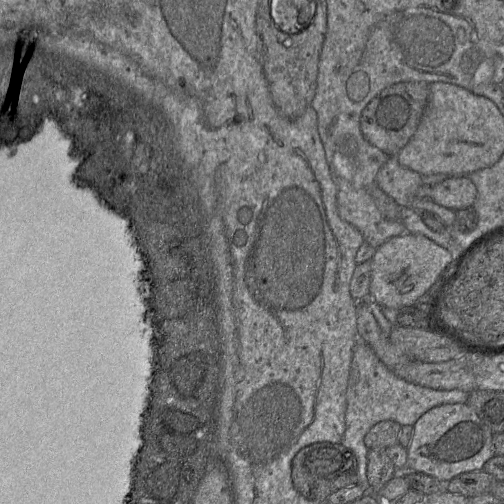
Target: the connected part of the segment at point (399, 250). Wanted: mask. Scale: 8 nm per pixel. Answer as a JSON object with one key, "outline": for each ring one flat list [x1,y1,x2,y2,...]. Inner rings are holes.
{"outline":[[406,232,403,235,393,237,376,248,376,252,371,259,370,297,381,307,402,309,414,306,418,298,431,288,445,268,451,263,450,267,455,264,458,258,457,255,454,258,447,249,422,235]]}

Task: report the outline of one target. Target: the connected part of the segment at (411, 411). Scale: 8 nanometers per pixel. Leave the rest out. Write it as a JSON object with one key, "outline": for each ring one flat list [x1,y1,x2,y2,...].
{"outline":[[358,339,353,348,353,356,347,385,345,415,346,430,341,444,349,448,356,457,359,472,358,484,371,493,367,479,369,449,364,438,368,431,377,423,392,420,401,426,411,425,430,409,443,404,467,403,470,393,459,389,438,390,420,386,397,377,376,356,371,347]]}

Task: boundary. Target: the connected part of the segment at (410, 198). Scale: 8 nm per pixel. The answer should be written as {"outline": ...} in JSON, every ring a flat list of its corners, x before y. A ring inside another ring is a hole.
{"outline":[[397,155,390,156,389,160,382,166,376,176,376,183,401,207,411,207,419,212,430,212,436,215,445,227,452,227,456,217,456,211,442,207,434,201,422,201,416,197,417,189,423,185,422,175,403,167,399,164]]}

